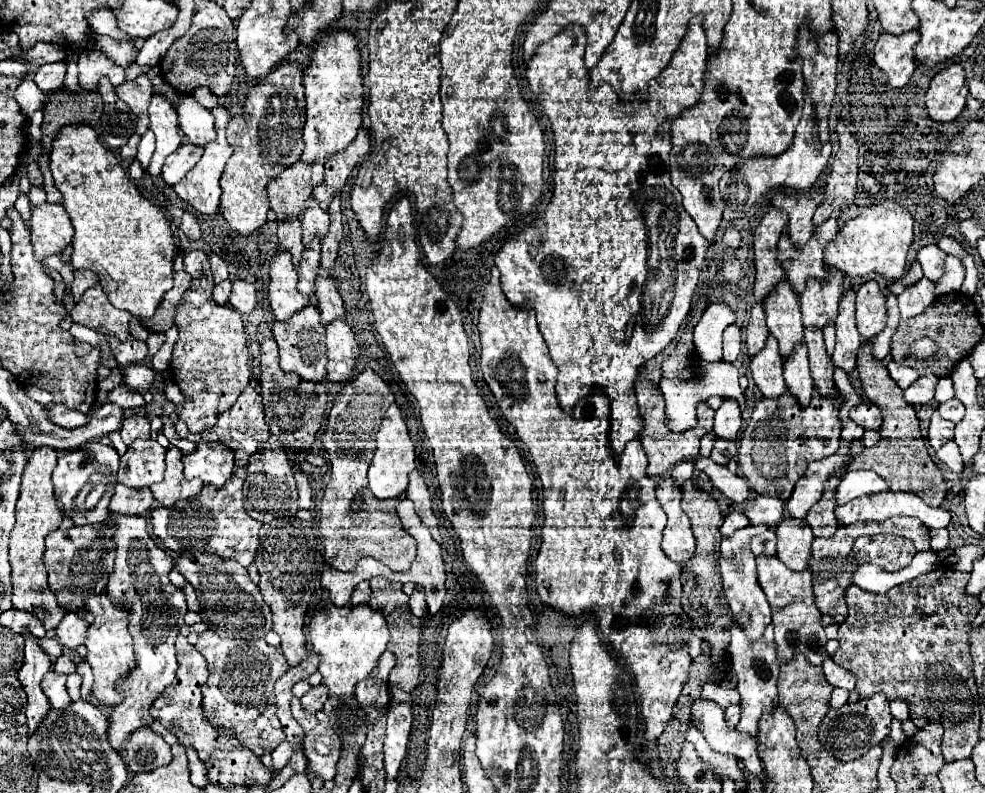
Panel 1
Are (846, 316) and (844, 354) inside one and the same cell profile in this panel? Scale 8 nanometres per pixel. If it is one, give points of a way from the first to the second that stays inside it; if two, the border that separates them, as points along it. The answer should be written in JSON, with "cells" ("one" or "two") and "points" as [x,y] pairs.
{"cells":"one","points":[[845,333]]}

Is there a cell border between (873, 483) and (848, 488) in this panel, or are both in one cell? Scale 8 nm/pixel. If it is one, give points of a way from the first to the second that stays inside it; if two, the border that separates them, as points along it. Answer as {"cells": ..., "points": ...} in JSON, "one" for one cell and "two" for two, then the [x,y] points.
{"cells":"one","points":[[860,484]]}

